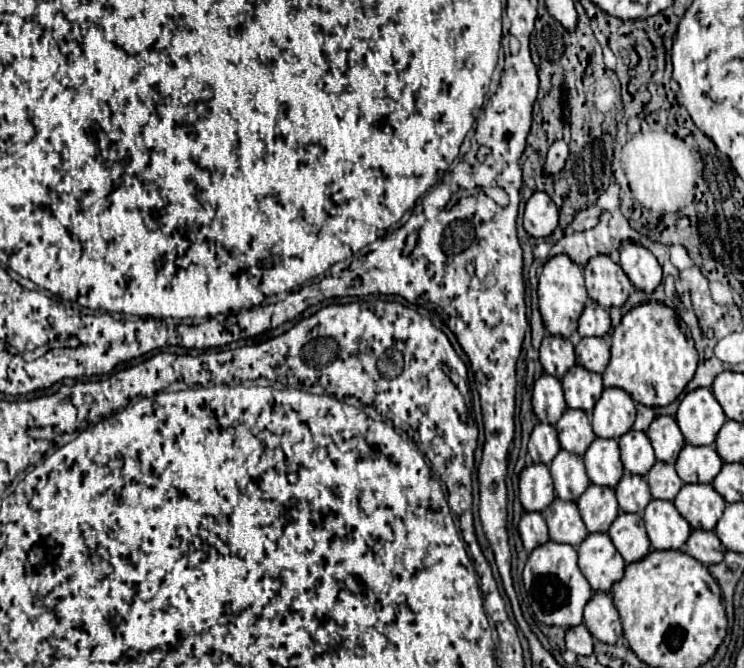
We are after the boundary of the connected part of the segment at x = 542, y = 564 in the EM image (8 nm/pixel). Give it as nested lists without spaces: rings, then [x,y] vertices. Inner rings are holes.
[[[553,540],[537,546],[525,564],[523,582],[529,592],[529,604],[543,624],[557,624],[563,630],[583,622],[583,608],[593,590],[577,566],[577,550],[571,544],[557,544]]]

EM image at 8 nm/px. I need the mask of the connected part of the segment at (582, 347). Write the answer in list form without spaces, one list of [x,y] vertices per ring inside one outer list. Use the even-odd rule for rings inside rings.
[[[591,336],[591,338],[581,338],[579,344],[575,346],[577,362],[593,372],[603,372],[609,364],[609,346],[605,338],[601,336]]]

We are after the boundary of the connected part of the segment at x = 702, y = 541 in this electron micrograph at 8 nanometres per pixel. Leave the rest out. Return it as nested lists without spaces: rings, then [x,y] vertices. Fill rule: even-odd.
[[[693,530],[691,536],[689,536],[689,540],[685,542],[683,550],[689,556],[693,556],[695,560],[703,562],[705,566],[711,566],[711,564],[719,564],[723,560],[725,546],[721,544],[721,540],[717,540],[715,532]]]

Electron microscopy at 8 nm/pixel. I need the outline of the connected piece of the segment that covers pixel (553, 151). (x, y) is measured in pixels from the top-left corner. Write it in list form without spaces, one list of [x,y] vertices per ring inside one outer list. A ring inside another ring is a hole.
[[[563,140],[553,142],[551,148],[549,148],[549,154],[547,154],[547,160],[545,160],[545,172],[547,174],[557,174],[559,170],[563,170],[567,156],[569,156],[567,144]]]

